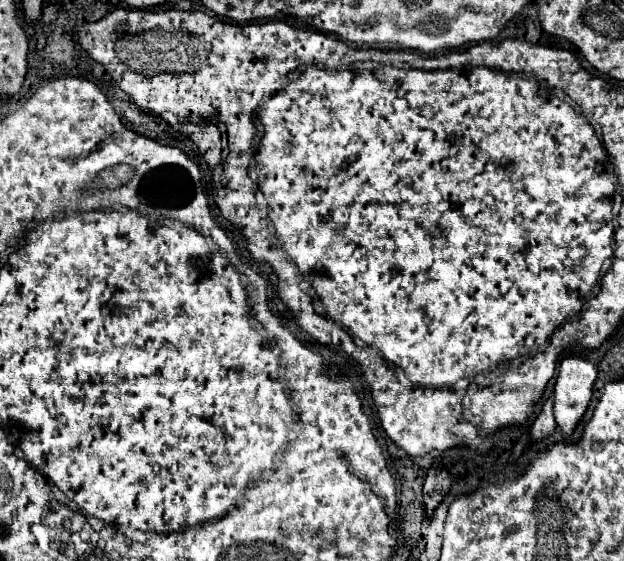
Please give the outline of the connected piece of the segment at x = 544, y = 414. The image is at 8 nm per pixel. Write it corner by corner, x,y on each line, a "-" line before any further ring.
550,398
550,400
546,400
540,416
532,424
532,436
536,440
542,440
542,438
550,436
554,432
554,428
556,428
556,422
554,422
554,416
552,416
552,398

